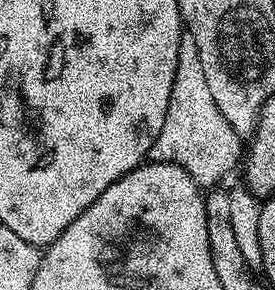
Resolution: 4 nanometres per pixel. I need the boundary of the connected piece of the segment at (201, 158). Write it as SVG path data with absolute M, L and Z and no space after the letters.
M188 32L181 35L173 93L167 104L163 129L159 136L155 136L155 144L151 144L149 149L149 158L154 162L170 162L181 166L183 172L197 181L198 186L208 188L219 183L236 165L240 165L243 142L224 119L208 92L207 76L203 76L203 63L199 60L199 48L195 48L195 40Z

